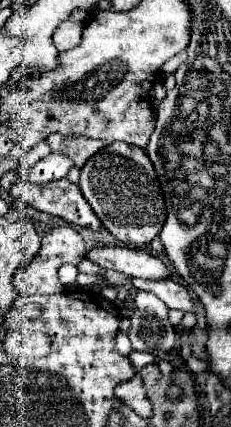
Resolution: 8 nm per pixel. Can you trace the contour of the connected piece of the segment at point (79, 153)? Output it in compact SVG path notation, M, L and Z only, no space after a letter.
M59 133L49 135L47 143L49 143L53 153L59 153L59 155L73 159L79 169L85 165L85 161L91 155L95 155L101 147L105 147L103 141L95 141L95 139L89 139L89 137L65 137L65 135L59 135Z

